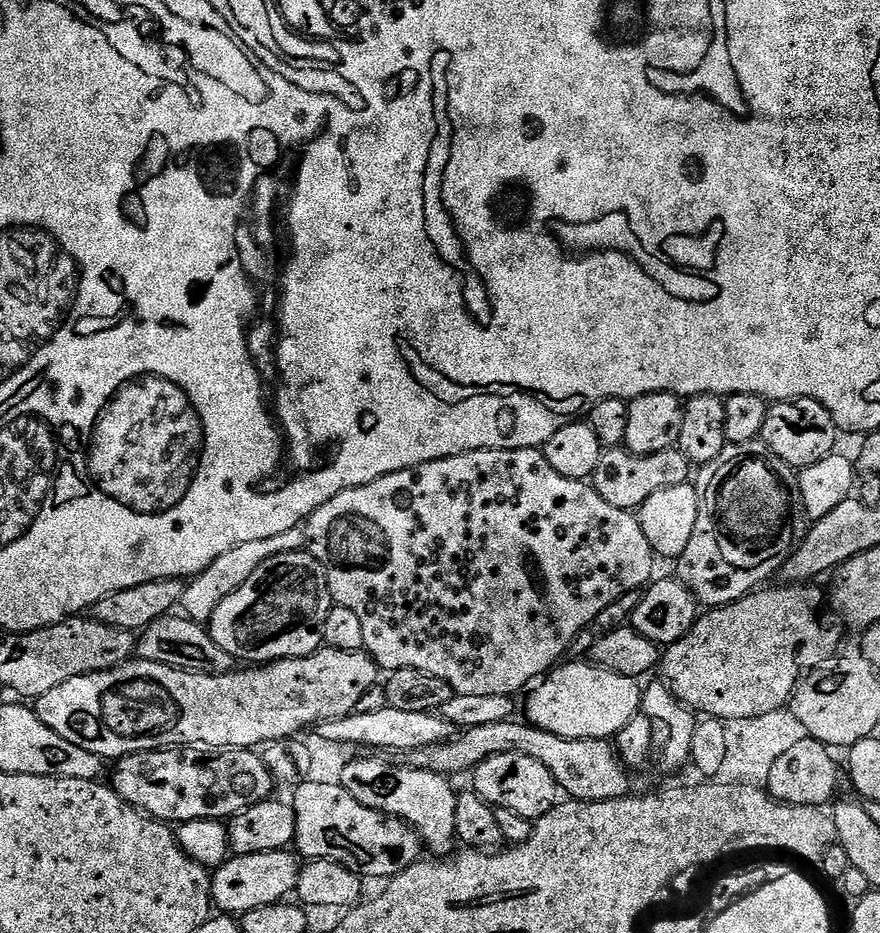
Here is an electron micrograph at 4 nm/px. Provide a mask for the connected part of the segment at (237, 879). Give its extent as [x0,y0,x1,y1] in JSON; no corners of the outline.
[211,850,301,914]

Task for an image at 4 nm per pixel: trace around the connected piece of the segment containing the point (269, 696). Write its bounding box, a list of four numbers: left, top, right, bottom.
[34,646,381,762]

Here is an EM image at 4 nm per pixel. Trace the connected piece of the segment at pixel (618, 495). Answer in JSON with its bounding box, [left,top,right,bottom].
[590,447,694,509]

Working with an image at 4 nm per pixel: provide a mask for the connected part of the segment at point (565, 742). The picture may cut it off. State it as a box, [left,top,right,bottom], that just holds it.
[411,718,633,804]

